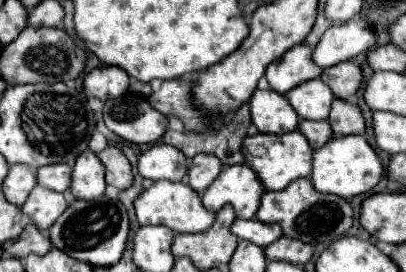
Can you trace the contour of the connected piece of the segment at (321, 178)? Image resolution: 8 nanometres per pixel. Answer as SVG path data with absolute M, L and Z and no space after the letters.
M362 135L334 137L324 147L314 151L312 181L314 181L314 187L322 193L334 193L338 197L350 199L374 189L382 179L382 175L384 175L384 165L380 157Z

